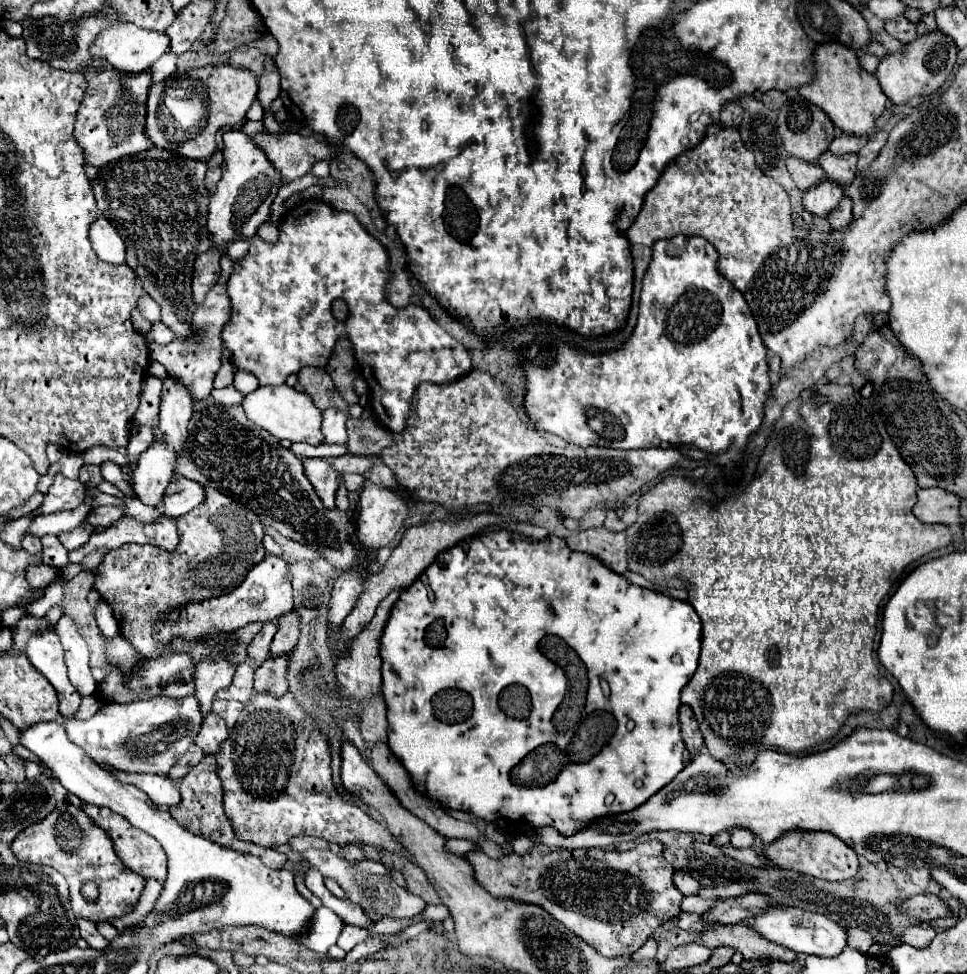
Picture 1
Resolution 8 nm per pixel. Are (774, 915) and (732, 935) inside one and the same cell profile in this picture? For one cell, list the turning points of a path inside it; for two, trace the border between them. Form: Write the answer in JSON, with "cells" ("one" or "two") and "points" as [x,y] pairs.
{"cells":"two","points":[[748,922],[749,926],[752,926],[752,929],[756,930],[763,938],[794,950],[799,958]]}

